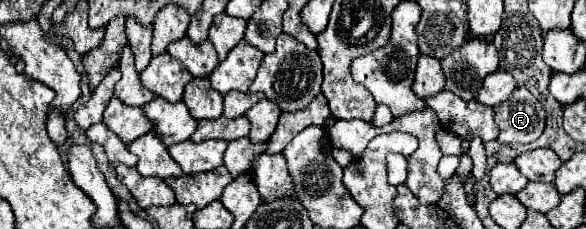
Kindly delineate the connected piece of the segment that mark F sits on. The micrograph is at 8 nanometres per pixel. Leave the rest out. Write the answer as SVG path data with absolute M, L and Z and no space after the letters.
M516 87L514 93L494 109L496 125L500 127L500 143L532 143L546 127L546 111L542 103L526 89Z

